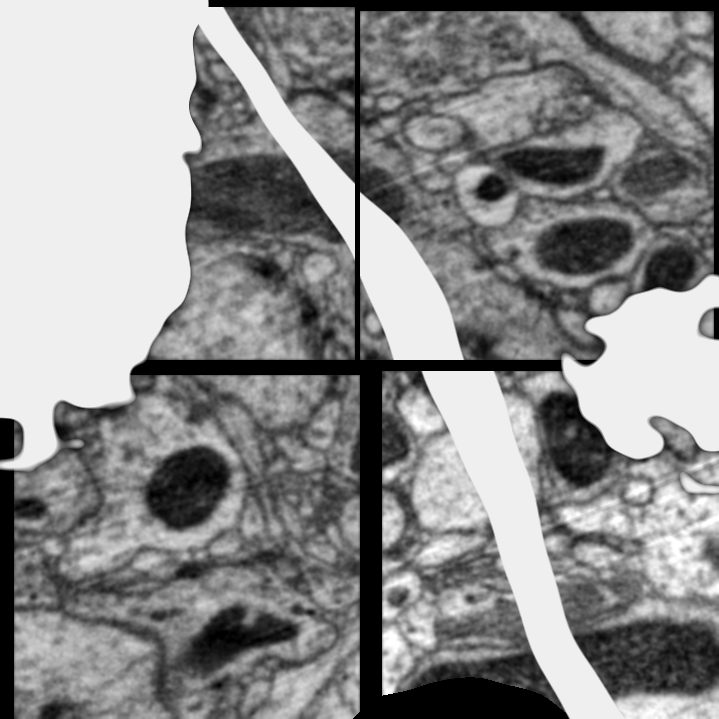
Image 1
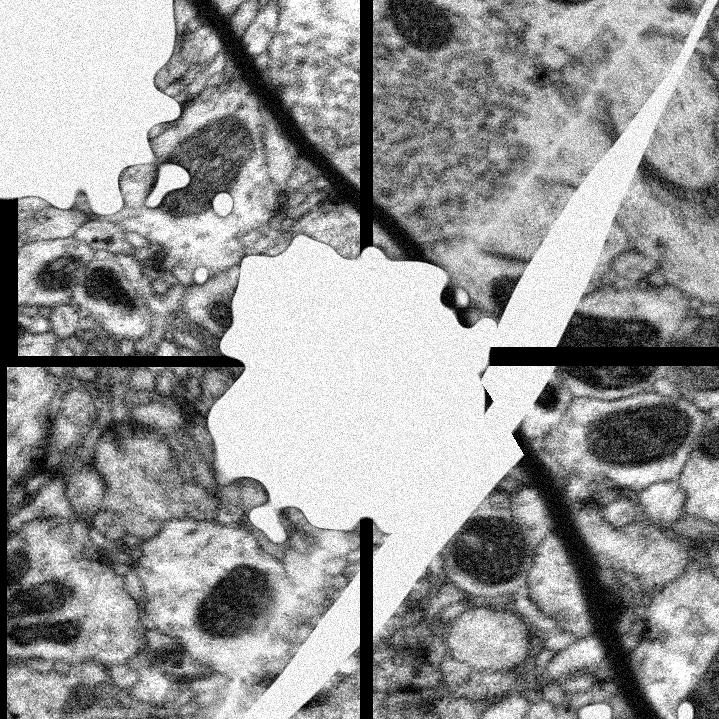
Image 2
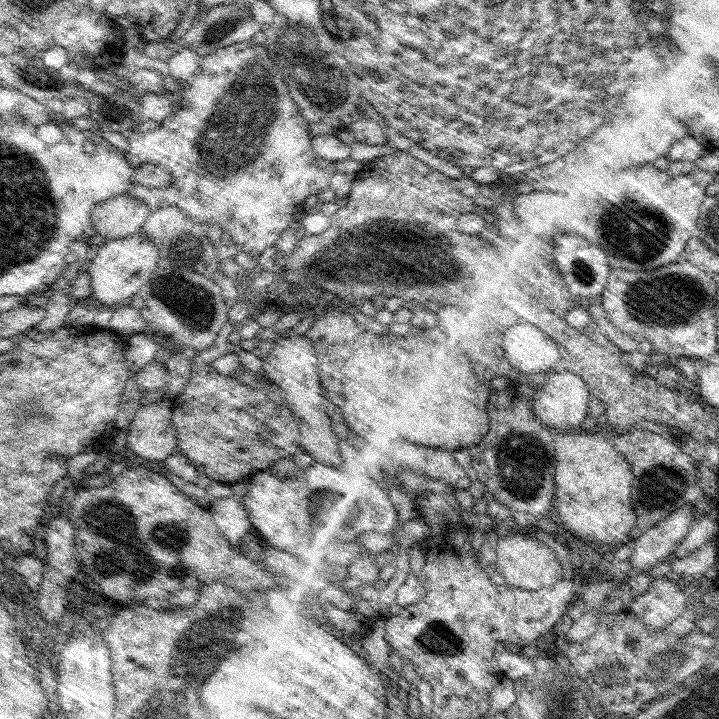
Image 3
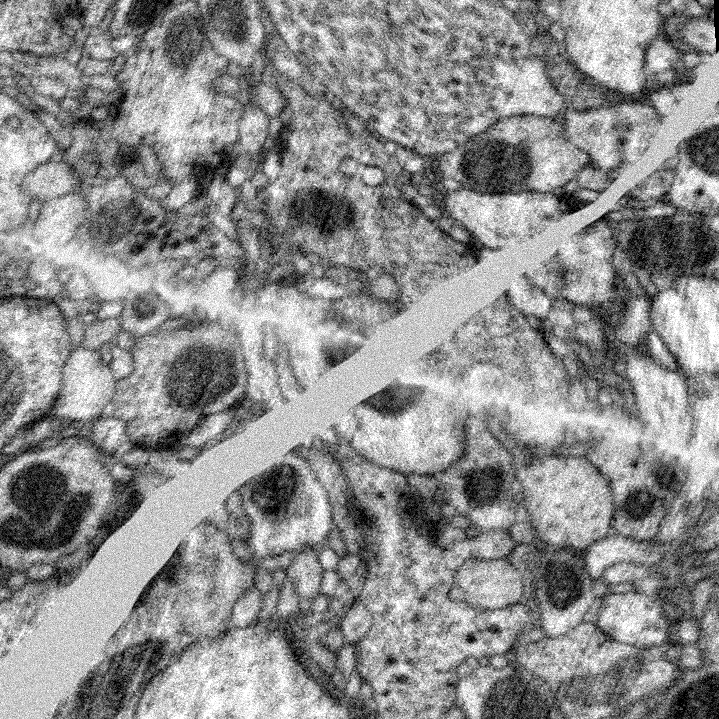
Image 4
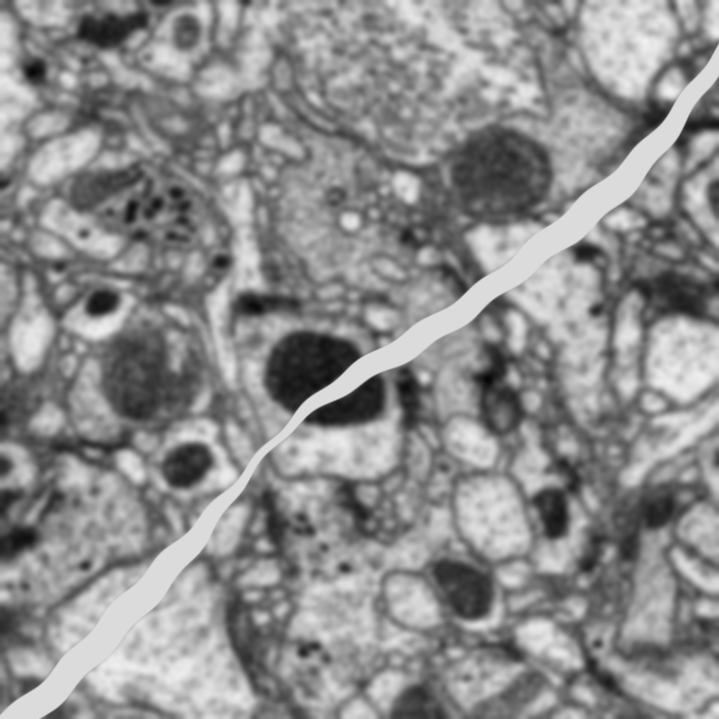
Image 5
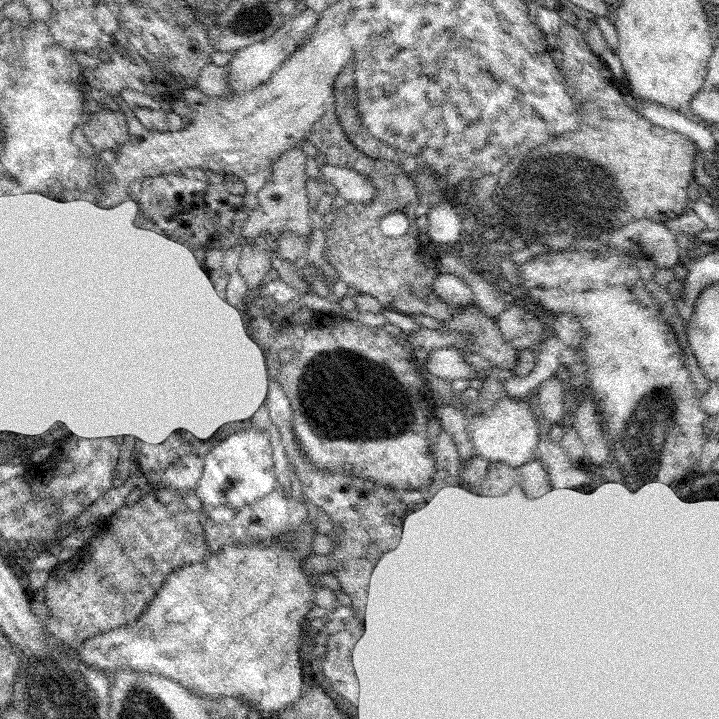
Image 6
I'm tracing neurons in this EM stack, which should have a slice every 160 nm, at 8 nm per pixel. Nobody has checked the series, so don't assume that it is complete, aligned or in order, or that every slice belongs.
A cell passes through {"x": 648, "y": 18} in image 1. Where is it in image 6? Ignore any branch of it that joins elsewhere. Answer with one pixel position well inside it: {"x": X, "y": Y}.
{"x": 664, "y": 42}

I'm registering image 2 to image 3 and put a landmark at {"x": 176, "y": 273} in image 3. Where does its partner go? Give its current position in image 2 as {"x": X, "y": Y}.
{"x": 112, "y": 270}

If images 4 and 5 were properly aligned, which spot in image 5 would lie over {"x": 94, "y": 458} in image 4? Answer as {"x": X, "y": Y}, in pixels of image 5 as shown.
{"x": 40, "y": 447}

